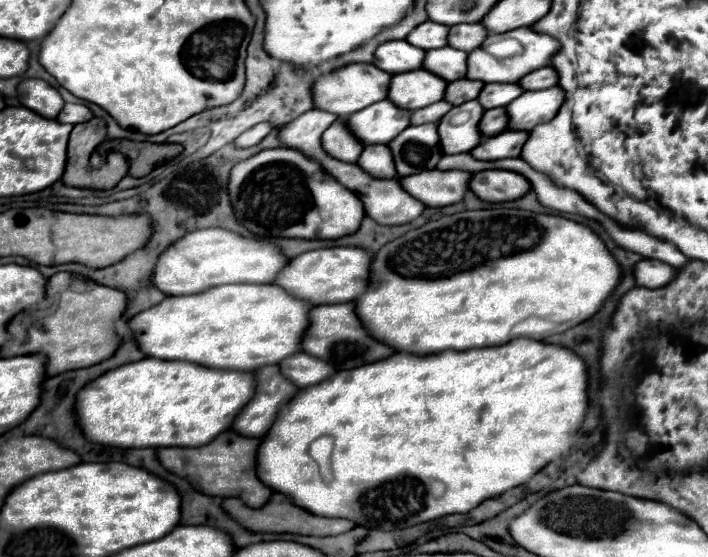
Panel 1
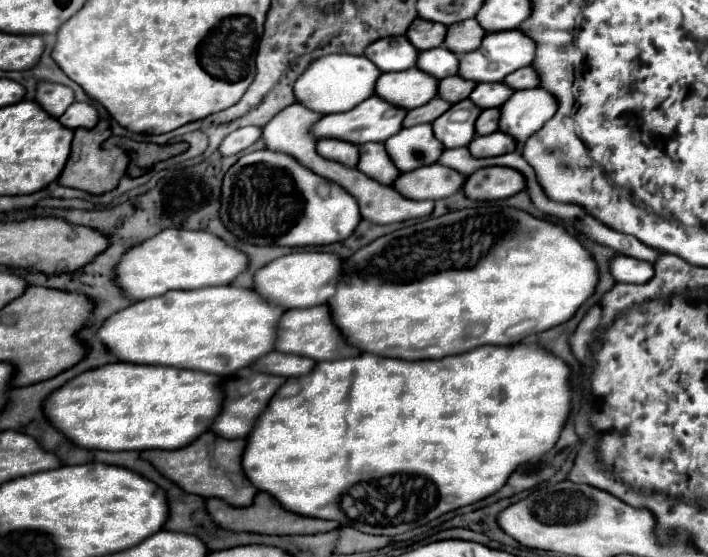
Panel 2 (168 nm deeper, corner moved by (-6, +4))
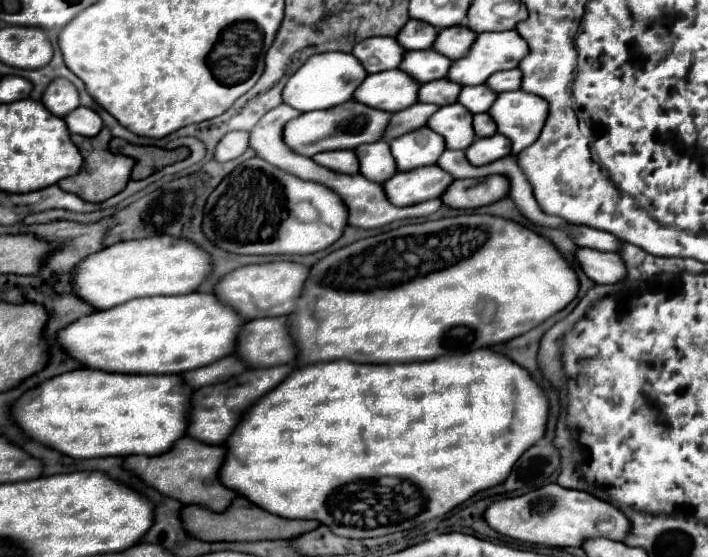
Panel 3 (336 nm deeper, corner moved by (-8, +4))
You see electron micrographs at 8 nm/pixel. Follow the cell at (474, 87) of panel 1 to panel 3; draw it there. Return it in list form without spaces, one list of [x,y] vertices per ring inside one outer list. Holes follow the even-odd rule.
[[[432,80],[432,84],[420,86],[420,102],[432,102],[440,106],[456,104],[460,96],[460,84],[452,84],[452,80]]]

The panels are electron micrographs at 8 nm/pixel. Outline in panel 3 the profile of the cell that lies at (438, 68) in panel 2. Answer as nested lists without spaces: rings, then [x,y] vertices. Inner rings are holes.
[[[414,50],[414,52],[406,52],[400,70],[410,74],[420,84],[426,84],[432,80],[446,78],[450,64],[452,60],[448,60],[444,54],[436,50]]]

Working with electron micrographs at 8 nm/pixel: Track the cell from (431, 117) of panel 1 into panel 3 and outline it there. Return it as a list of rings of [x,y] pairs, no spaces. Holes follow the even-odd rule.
[[[418,102],[406,110],[400,110],[400,112],[394,112],[392,118],[390,118],[390,124],[386,128],[386,134],[384,134],[384,140],[392,140],[396,136],[402,136],[406,132],[412,132],[412,130],[418,130],[422,126],[426,126],[428,118],[438,110],[440,106],[436,104],[424,104],[424,102]]]

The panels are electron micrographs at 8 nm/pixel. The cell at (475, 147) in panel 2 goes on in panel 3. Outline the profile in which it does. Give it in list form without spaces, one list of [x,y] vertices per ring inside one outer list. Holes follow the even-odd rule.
[[[494,134],[494,136],[488,136],[488,138],[478,138],[466,150],[466,158],[474,166],[490,164],[490,162],[494,162],[498,158],[504,158],[508,154],[510,154],[510,140],[502,134]]]

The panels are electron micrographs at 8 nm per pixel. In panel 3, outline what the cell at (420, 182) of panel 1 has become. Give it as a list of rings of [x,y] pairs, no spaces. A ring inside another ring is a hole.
[[[434,164],[408,172],[396,172],[382,186],[392,204],[412,206],[430,198],[440,198],[452,180],[454,178],[448,172]]]

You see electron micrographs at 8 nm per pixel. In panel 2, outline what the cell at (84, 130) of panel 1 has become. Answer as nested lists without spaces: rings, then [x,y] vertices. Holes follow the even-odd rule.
[[[98,124],[92,130],[78,128],[74,130],[72,154],[58,178],[58,184],[78,188],[90,194],[106,194],[118,186],[120,178],[126,174],[126,168],[128,168],[128,156],[108,156],[102,148],[98,148]]]

